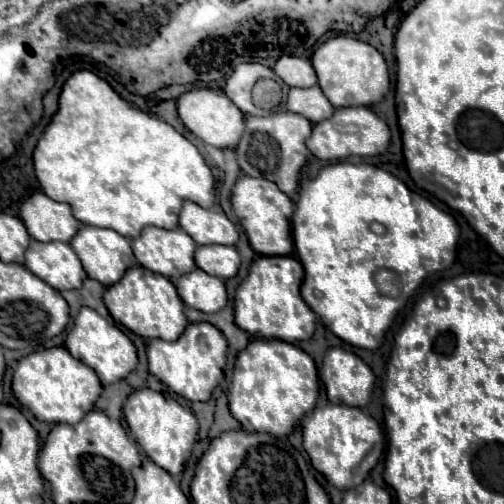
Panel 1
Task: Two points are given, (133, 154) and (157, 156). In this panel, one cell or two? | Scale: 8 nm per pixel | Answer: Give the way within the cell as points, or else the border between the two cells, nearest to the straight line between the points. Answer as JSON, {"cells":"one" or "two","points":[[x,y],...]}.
{"cells":"one","points":[[155,154]]}

